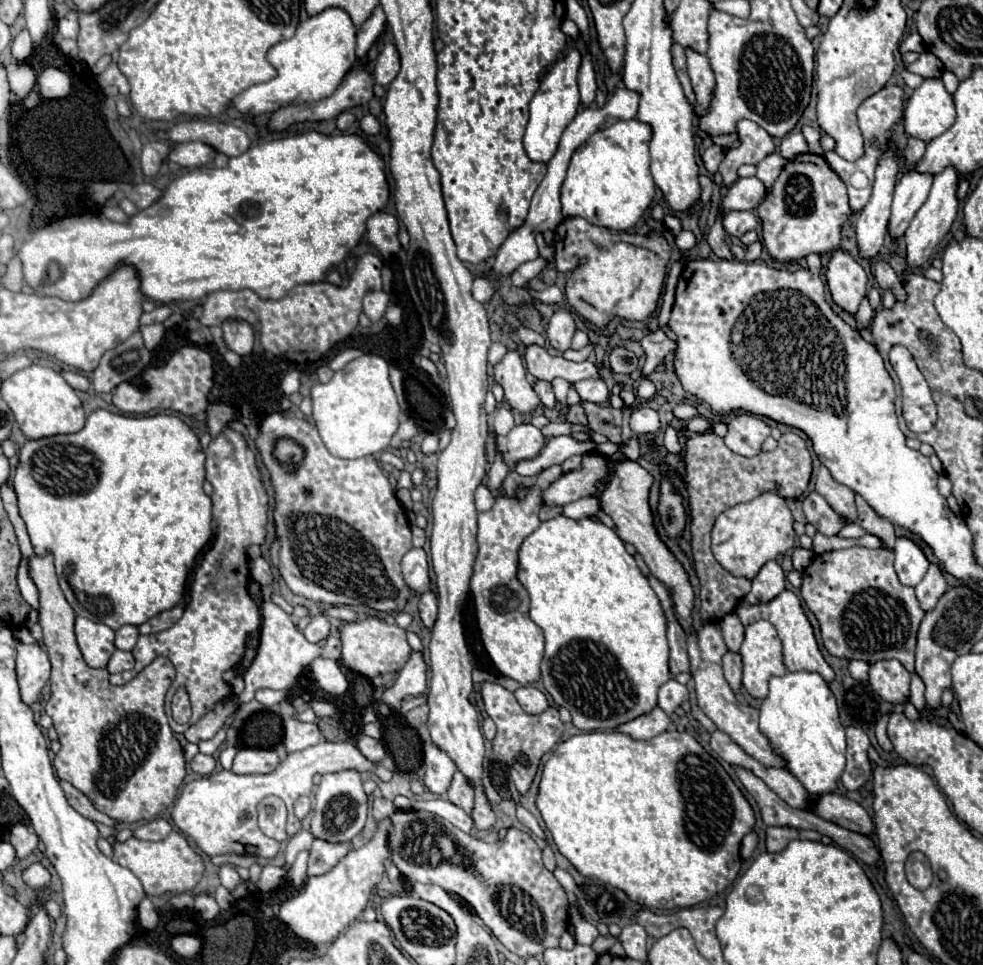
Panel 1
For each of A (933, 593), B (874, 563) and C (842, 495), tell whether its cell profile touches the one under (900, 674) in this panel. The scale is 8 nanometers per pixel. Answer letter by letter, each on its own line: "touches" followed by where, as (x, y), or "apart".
A: apart
B: touches (892, 658)
C: apart

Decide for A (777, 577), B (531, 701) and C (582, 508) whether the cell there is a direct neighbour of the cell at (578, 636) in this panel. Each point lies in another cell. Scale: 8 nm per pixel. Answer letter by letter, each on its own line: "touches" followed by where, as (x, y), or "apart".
A: apart
B: touches (546, 693)
C: touches (575, 518)

